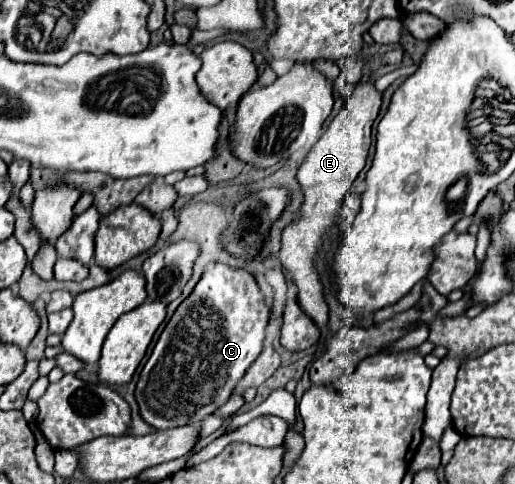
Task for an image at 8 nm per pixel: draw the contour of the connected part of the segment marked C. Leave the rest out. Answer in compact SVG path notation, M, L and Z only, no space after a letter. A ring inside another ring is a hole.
M210 263L194 287L192 295L182 301L174 317L164 327L150 359L146 361L134 397L140 407L142 419L156 431L172 429L182 425L200 423L206 415L212 415L220 405L224 405L234 391L236 383L244 377L246 369L254 363L264 347L266 325L270 309L264 303L264 295L256 279L244 271L236 271L222 263Z

